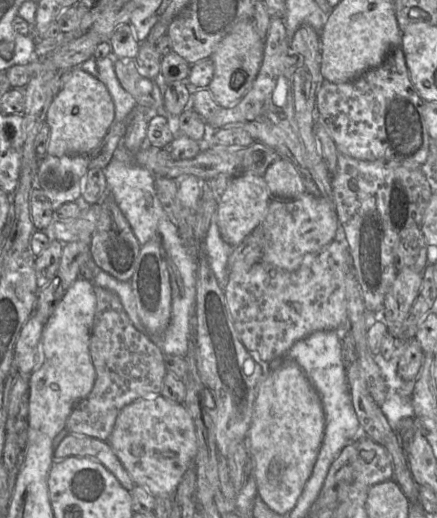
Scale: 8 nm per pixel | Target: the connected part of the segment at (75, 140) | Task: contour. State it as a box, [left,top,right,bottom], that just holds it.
[46,67,115,157]

